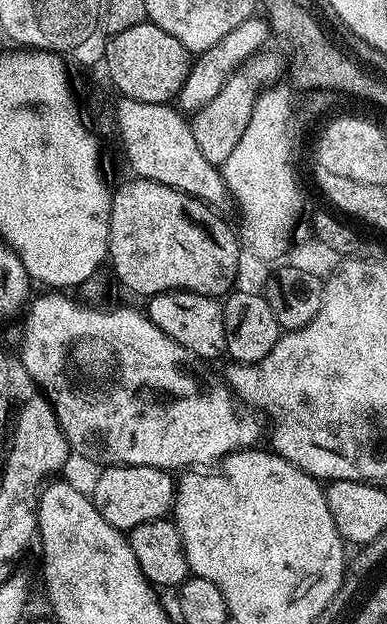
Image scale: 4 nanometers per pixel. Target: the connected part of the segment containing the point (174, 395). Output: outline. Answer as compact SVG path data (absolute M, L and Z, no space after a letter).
M45 292L42 298L32 299L24 315L25 339L21 342L21 362L39 385L53 386L48 397L56 409L58 420L62 424L67 423L64 431L72 453L74 450L82 454L89 462L101 462L102 467L150 466L181 472L186 468L205 468L201 466L256 443L253 441L257 434L251 423L244 422L237 415L230 391L221 384L208 386L205 382L196 382L181 363L190 361L190 354L175 344L171 336L159 332L159 328L155 328L142 311L140 314L125 306L118 310L92 310L89 307L92 305L76 306L61 294L64 293Z

